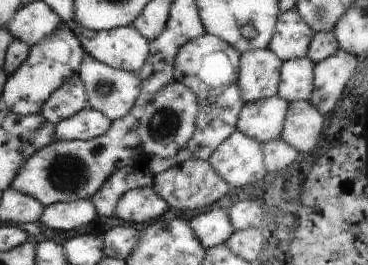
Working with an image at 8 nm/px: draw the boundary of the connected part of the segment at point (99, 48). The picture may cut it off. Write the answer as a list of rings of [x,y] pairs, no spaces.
[[[75,21],[73,28],[89,55],[114,68],[135,73],[150,62],[151,41],[134,25],[99,31]]]

